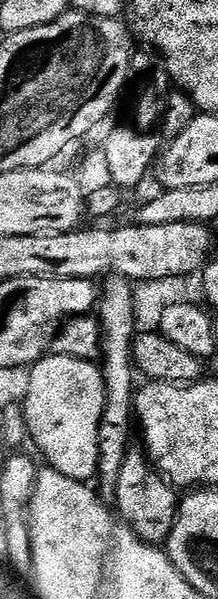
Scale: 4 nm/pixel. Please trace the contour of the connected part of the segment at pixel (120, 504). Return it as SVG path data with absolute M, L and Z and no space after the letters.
M129 448L124 457L122 471L118 474L118 487L114 509L128 520L127 528L146 545L163 546L176 522L178 508L177 490L157 470L139 448Z

